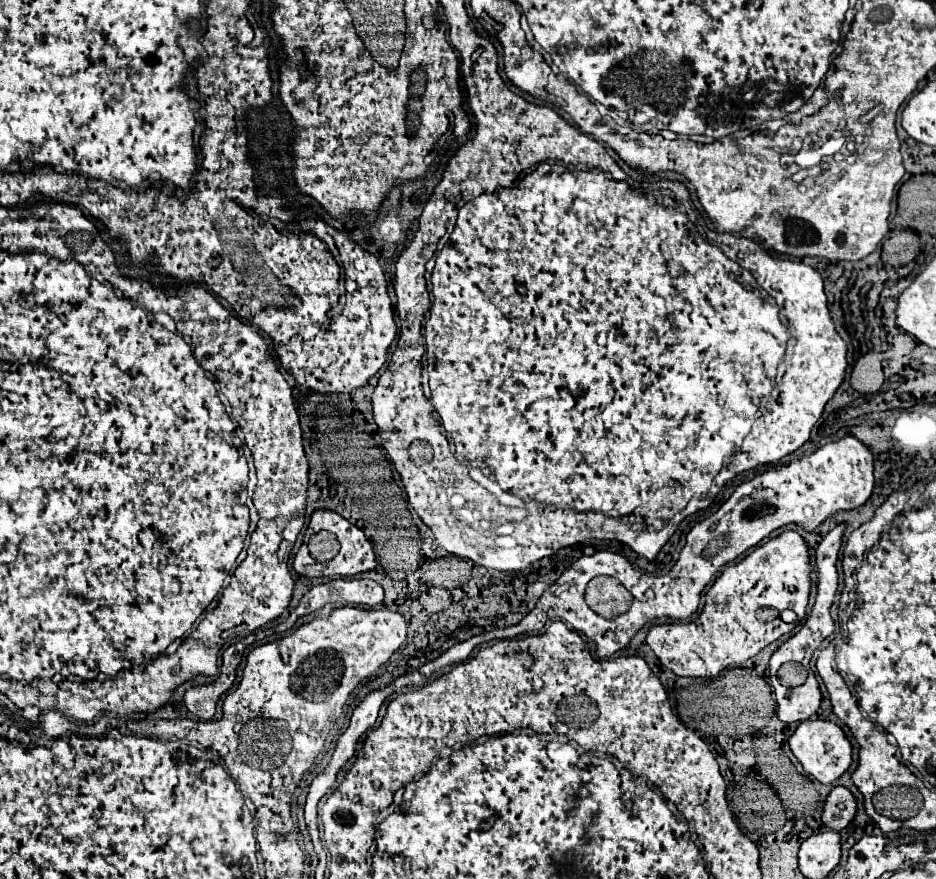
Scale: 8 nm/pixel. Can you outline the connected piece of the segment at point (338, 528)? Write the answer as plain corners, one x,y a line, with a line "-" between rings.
317,510
313,516
311,516
311,524
309,524
309,528
307,528
307,534
315,534
315,532
321,532
321,530
329,530
329,532
333,532
335,536
337,536
337,540
341,542
341,552
339,552
339,556
335,556
331,562
305,562
307,558
305,558
305,550
307,550
307,546
303,544
303,548
299,550
299,554
297,554
297,558
295,558
295,570
299,572
299,574
303,574
303,576
309,576
309,578
313,578
313,576
355,576
355,574
359,574
359,572
369,572
369,570
375,570
377,568
377,560
375,560
375,552
373,552
373,546
371,546
371,542
367,540
367,536
363,534
363,530
359,530
357,526
353,526
353,524
349,524
345,518
341,518
339,514
335,514
335,512
331,512
331,510

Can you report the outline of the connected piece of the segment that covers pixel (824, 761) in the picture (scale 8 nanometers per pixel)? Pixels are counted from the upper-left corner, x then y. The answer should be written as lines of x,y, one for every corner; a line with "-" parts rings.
805,720
797,726
793,736
789,738
791,752
801,762
803,770
811,774
821,784
833,784
839,776
843,776
851,766
851,742
845,738
843,730
829,720

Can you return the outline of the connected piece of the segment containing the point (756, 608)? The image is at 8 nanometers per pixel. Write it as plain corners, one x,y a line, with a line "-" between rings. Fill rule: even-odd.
787,530
777,538
757,546
747,558
729,564
705,596
705,608
697,620
655,624
647,634
647,644
663,666
677,676
715,678
725,668
753,658
759,650
791,632
795,624
785,624
779,612
789,608
797,612
797,620
805,618
811,590
811,562
805,540
-
759,586
763,590
759,592

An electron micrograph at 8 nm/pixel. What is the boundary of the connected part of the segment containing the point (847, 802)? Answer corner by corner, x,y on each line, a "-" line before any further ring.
835,786
831,794
825,798
821,820
825,828
839,832
849,826
849,822
855,816
855,810
857,810
857,802
853,794
843,786

